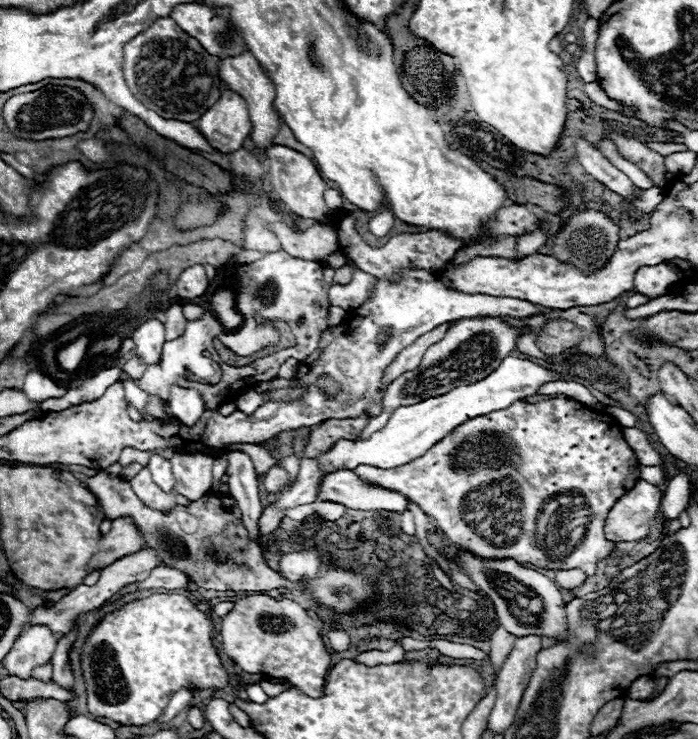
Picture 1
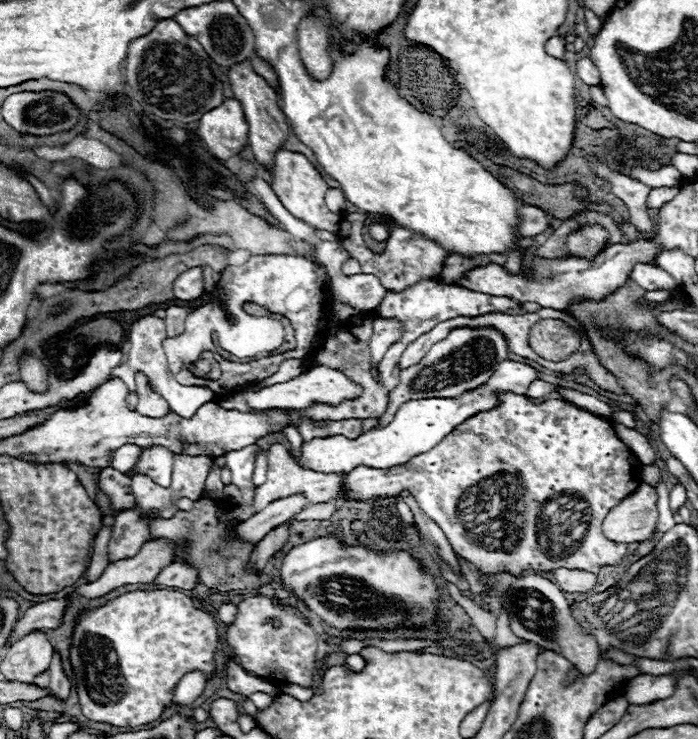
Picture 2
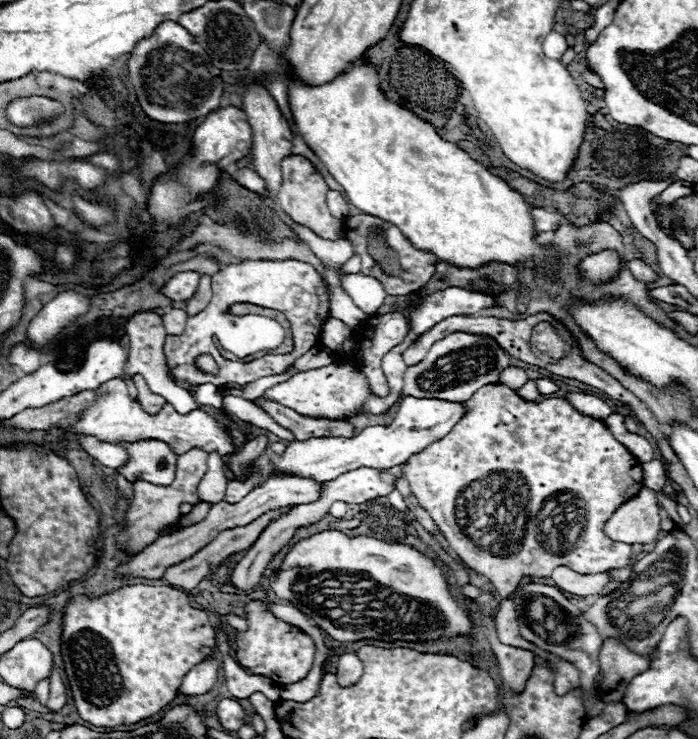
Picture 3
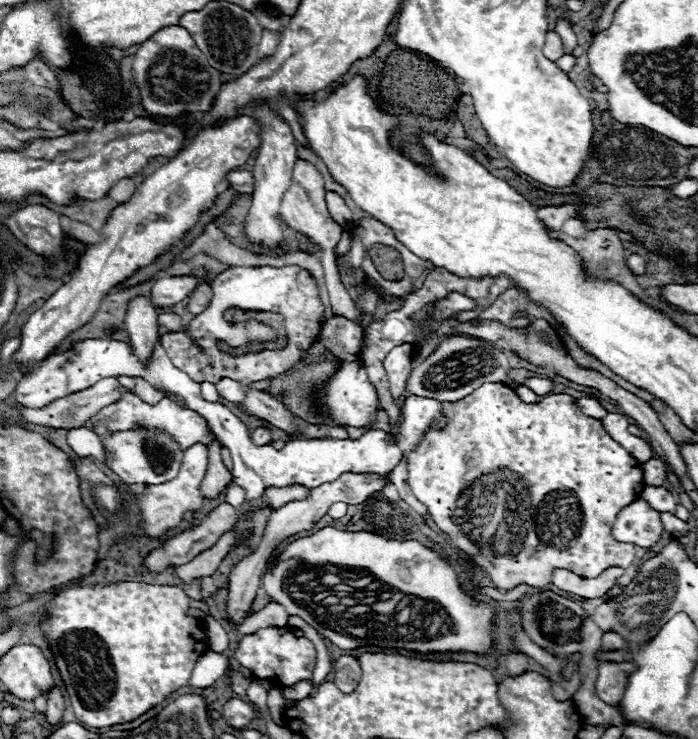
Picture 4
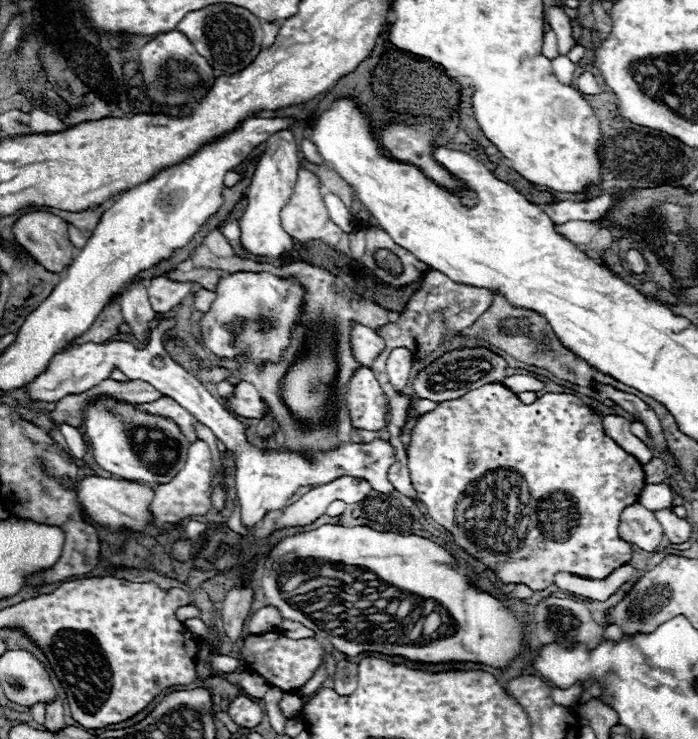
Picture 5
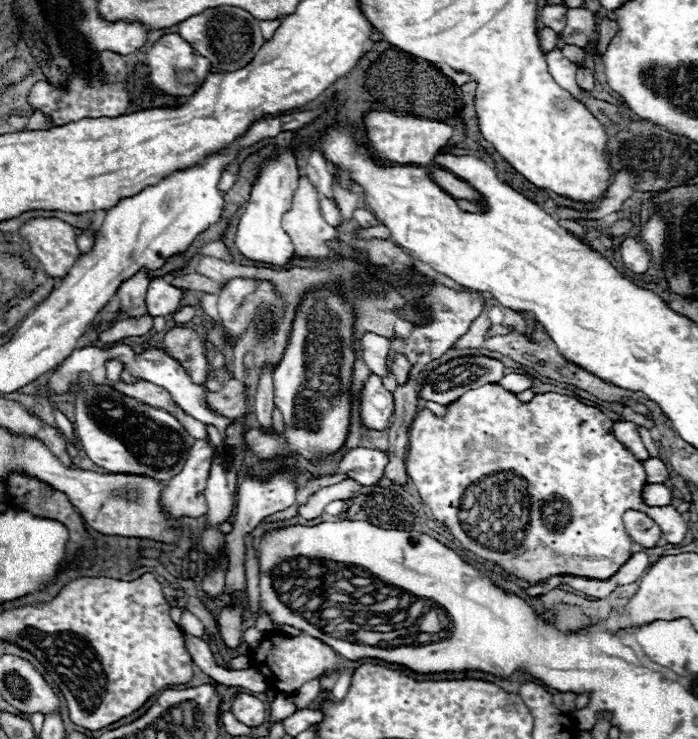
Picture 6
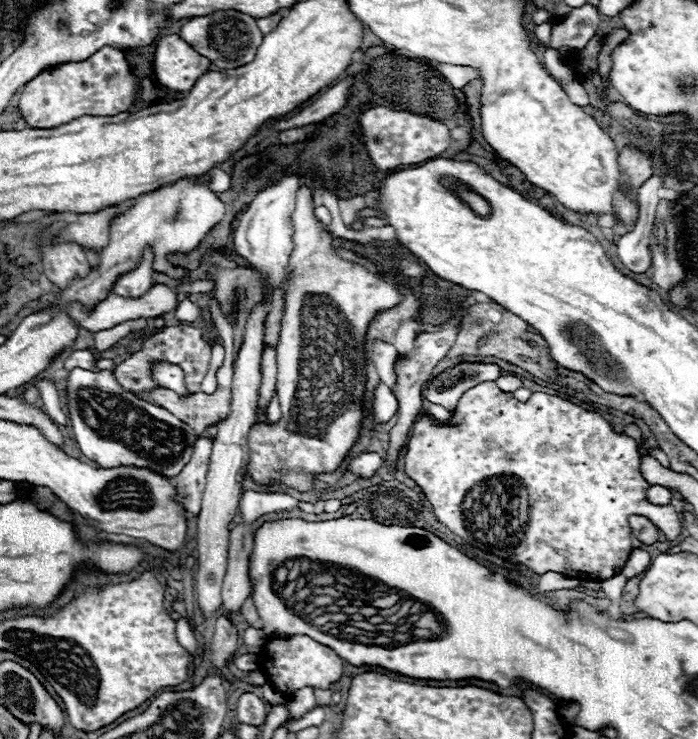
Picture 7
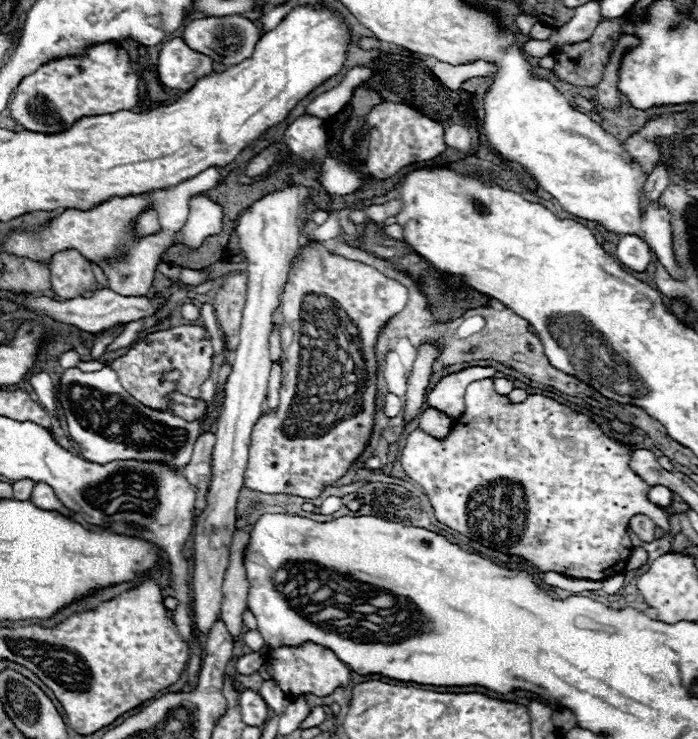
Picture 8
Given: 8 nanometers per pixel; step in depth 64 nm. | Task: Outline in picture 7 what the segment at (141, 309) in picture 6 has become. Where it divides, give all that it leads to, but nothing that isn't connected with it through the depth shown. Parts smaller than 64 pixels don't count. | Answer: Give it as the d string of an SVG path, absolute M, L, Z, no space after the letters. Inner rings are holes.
M146 250L144 252L144 260L140 262L140 266L128 274L124 274L122 278L118 278L118 282L114 284L114 294L122 296L122 298L138 298L144 296L150 290L152 282L152 252Z

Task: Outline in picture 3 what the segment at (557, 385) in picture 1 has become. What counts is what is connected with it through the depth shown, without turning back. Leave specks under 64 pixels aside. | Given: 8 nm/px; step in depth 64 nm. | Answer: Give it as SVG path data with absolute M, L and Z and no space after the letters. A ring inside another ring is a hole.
M534 380L526 382L526 384L517 391L517 394L525 400L530 400L530 402L534 402L534 400L540 396L540 392L538 392L538 386L536 386L536 382L534 382Z

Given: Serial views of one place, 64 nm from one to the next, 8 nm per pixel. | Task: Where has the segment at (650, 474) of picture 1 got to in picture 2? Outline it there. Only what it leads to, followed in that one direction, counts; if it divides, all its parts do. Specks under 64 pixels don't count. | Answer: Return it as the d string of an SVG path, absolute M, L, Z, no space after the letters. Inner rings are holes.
M663 480L658 483L658 485L656 486L656 490L659 497L657 502L659 514L657 530L661 532L667 532L676 523L673 519L673 515L669 507L669 492Z

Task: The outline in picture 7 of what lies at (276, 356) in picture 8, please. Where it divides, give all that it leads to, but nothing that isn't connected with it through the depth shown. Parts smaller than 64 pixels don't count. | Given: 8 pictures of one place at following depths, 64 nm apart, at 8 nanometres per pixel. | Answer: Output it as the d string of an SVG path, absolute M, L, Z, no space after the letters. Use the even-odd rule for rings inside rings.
M266 350L262 356L262 382L258 392L258 412L266 416L266 408L276 388L276 350Z

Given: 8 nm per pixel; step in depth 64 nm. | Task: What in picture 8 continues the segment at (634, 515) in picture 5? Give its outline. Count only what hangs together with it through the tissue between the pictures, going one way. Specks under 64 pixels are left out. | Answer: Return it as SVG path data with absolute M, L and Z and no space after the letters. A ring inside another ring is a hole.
M636 514L636 516L630 518L630 530L632 530L642 542L652 542L652 540L654 540L654 530L656 530L656 526L654 526L654 522L652 522L648 516Z

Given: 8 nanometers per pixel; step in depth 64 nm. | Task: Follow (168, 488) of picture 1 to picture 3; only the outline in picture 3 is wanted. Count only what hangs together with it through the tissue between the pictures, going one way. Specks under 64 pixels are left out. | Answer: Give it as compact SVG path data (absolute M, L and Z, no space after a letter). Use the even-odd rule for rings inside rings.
M140 440L140 442L120 442L130 454L128 464L118 468L126 480L150 480L158 486L170 486L176 474L178 454L172 452L168 444L160 440Z

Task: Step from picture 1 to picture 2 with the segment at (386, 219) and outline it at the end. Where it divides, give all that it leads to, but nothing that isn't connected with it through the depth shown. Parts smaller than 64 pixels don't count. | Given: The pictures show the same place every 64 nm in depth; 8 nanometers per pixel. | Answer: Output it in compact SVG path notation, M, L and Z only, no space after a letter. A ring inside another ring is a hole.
M378 220L374 224L370 224L370 234L374 240L386 240L390 234L390 222L388 220Z

